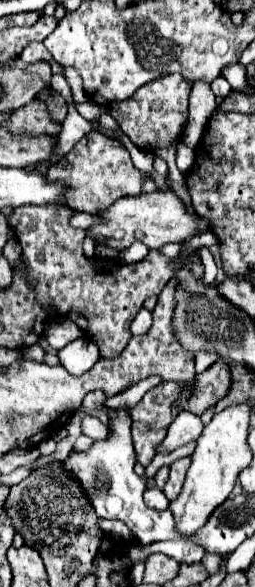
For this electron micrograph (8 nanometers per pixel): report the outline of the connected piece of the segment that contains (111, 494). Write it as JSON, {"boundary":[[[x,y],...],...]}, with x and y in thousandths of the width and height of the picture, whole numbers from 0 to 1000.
{"boundary":[[[443,695],[427,702],[427,743],[412,750],[365,753],[365,760],[349,767],[278,770],[247,784],[247,807],[294,811],[310,828],[325,828],[325,835],[341,835],[341,848],[357,848],[357,862],[388,876],[388,882],[475,886],[529,910],[529,917],[545,920],[553,930],[584,930],[584,927],[624,923],[624,920],[718,917],[686,906],[686,889],[678,889],[678,876],[663,865],[643,871],[616,871],[569,862],[569,855],[561,855],[569,818],[522,804],[522,790],[529,790],[529,767],[522,767],[522,750],[514,750],[514,698],[506,695]]]}

